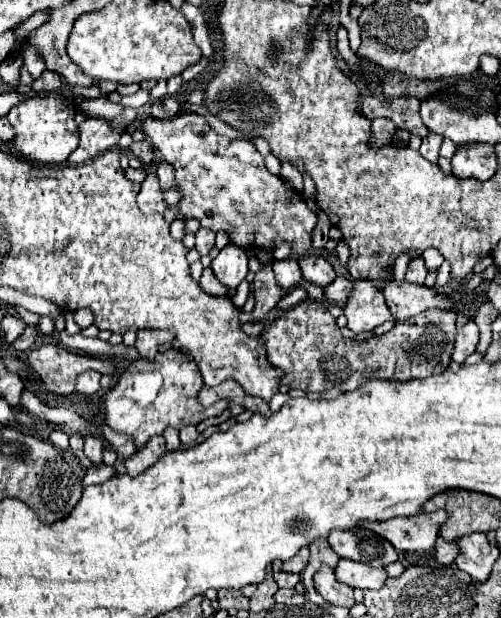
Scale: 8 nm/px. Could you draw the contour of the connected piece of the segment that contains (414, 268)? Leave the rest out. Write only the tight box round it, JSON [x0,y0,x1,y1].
[406,257,428,283]

